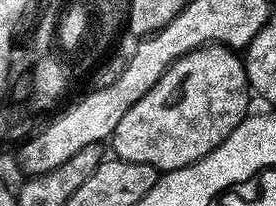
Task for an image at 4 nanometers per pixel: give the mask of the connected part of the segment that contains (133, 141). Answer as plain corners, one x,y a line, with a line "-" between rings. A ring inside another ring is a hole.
212,45
190,51
171,64
153,89
149,89
149,93
145,93
145,97
141,97
141,101
137,101
137,105
133,105
125,117
121,117
109,140
109,146
115,150
114,158
121,162
153,166
159,173
166,173
193,165
220,147
225,137
229,137
229,133
233,133
233,129
237,129
239,122
249,114
247,69
244,60
235,55
238,54
230,47

